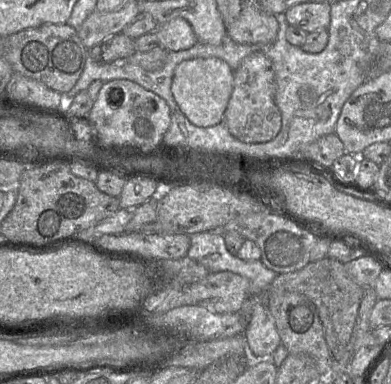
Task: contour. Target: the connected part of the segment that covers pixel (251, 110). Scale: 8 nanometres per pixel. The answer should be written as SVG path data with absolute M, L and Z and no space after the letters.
M261 52L245 57L233 71L233 91L223 118L235 138L245 143L264 143L279 134L282 116L274 101L275 90L275 74L271 61Z

